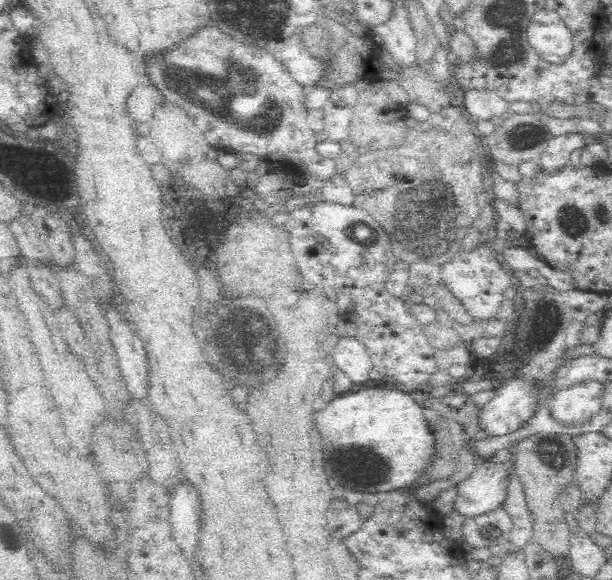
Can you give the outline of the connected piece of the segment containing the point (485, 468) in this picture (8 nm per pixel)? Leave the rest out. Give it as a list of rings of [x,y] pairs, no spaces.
[[[514,443],[507,448],[501,448],[493,456],[486,457],[481,464],[477,465],[473,473],[458,485],[456,510],[469,518],[500,508],[507,497],[510,479],[516,472],[517,454],[519,451]]]

